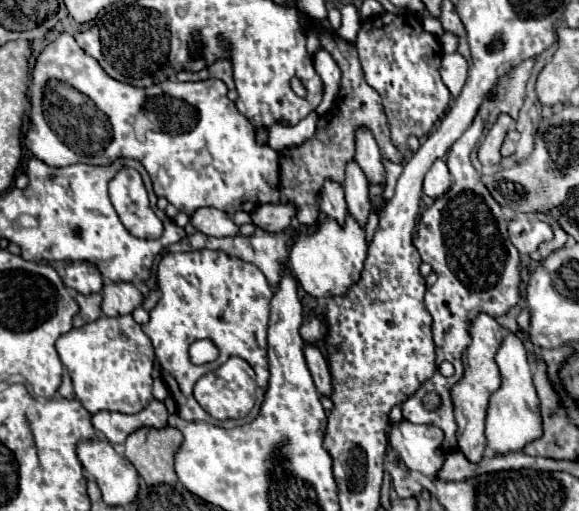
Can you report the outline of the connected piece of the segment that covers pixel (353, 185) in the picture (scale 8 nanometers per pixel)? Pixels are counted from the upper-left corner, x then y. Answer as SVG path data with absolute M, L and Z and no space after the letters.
M350 162L346 168L344 194L346 194L348 214L354 216L354 220L358 220L358 224L362 224L362 228L364 228L368 222L372 204L368 198L368 180L356 162Z

